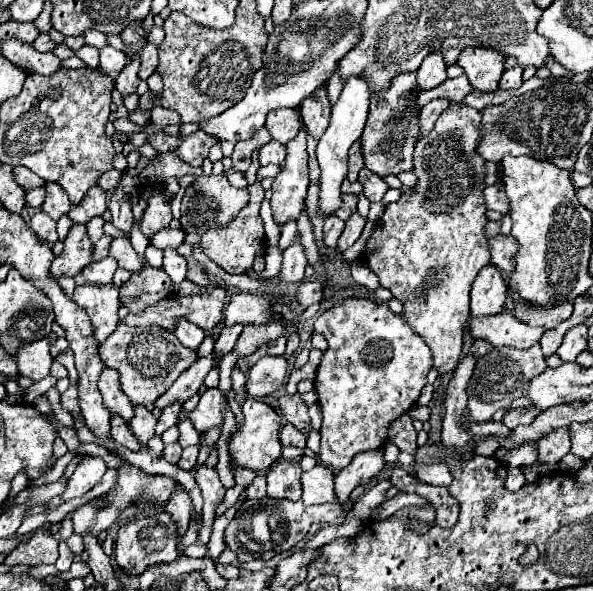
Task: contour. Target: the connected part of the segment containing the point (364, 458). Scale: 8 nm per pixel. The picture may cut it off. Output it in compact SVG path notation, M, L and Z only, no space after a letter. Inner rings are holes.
M383 448L369 450L369 452L359 452L359 456L355 456L351 460L351 464L347 468L343 468L335 476L335 492L337 492L337 498L341 502L347 502L351 490L355 486L359 486L359 484L365 484L375 474L379 474L383 470L383 466L385 466Z

